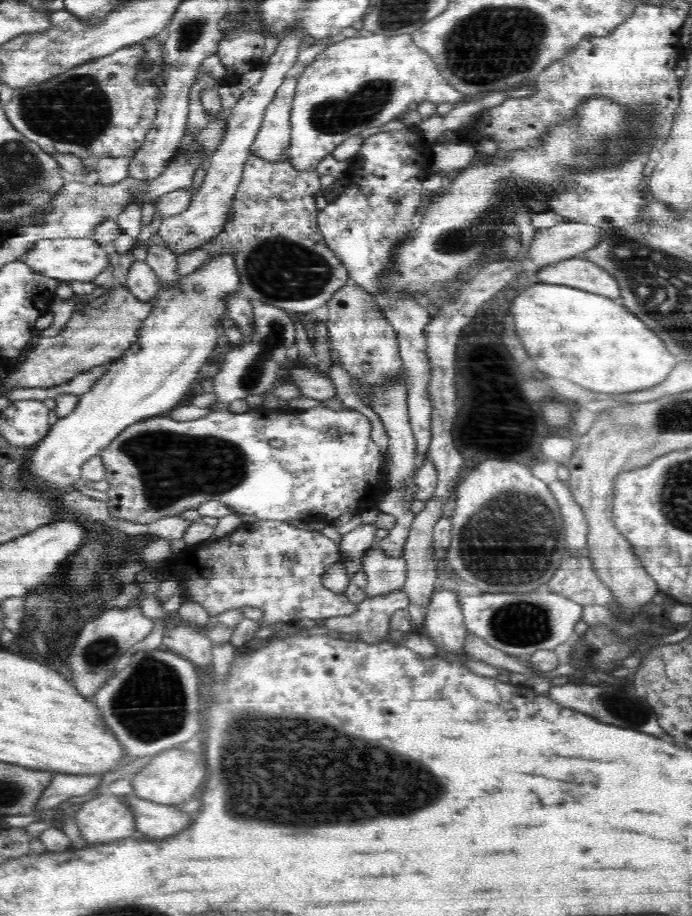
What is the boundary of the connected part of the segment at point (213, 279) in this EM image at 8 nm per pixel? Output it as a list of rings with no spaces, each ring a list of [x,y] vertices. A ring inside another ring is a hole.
[[[224,250],[220,255],[209,256],[204,263],[201,263],[197,267],[196,271],[193,271],[192,274],[184,276],[177,280],[172,287],[162,287],[157,296],[155,297],[154,308],[152,312],[144,319],[141,329],[137,334],[137,339],[132,346],[129,346],[124,354],[120,358],[117,358],[105,371],[103,375],[95,383],[93,387],[80,396],[80,402],[74,408],[74,412],[68,414],[64,418],[54,418],[52,422],[51,429],[48,431],[48,434],[36,444],[36,450],[34,453],[31,453],[31,466],[30,469],[33,475],[36,475],[36,478],[40,478],[40,485],[47,486],[50,490],[66,490],[73,486],[74,482],[78,482],[81,476],[81,468],[84,462],[93,456],[98,455],[102,450],[104,450],[118,435],[122,433],[124,429],[128,429],[128,426],[135,424],[135,422],[140,422],[140,420],[148,418],[148,416],[158,416],[162,415],[162,412],[166,410],[171,411],[180,400],[182,396],[187,393],[191,387],[195,387],[199,379],[200,373],[198,370],[202,368],[202,365],[206,362],[206,359],[209,358],[210,352],[216,348],[216,342],[218,342],[218,334],[216,334],[216,328],[220,326],[220,320],[228,318],[228,309],[227,301],[230,300],[235,293],[239,293],[240,290],[240,278],[239,272],[236,269],[235,265],[235,253],[232,250]]]

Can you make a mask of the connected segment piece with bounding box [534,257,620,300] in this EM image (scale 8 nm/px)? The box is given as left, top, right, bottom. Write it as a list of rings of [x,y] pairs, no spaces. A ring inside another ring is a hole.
[[[572,257],[544,265],[534,276],[547,284],[564,284],[608,298],[620,298],[620,286],[604,269],[581,257]]]

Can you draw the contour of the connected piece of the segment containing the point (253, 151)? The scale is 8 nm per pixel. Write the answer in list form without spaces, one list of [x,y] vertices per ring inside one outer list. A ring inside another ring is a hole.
[[[288,76],[276,96],[266,107],[260,131],[249,148],[250,156],[275,164],[288,156],[291,147],[291,108],[295,97],[296,78]]]

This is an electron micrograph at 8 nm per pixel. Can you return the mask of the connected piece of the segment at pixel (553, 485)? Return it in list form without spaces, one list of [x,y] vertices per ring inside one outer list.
[[[555,479],[548,484],[556,501],[559,502],[560,512],[564,521],[566,557],[589,556],[587,551],[588,523],[581,508],[576,504],[568,487],[568,482],[562,483]]]

